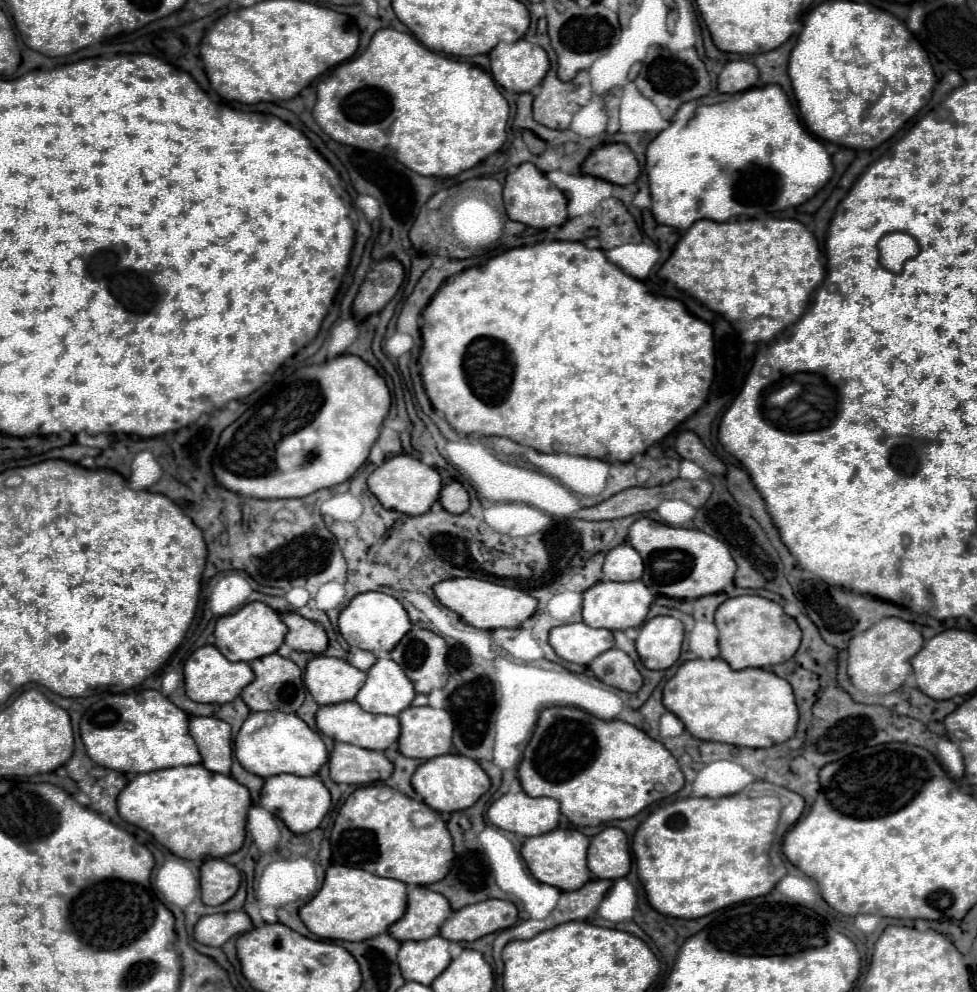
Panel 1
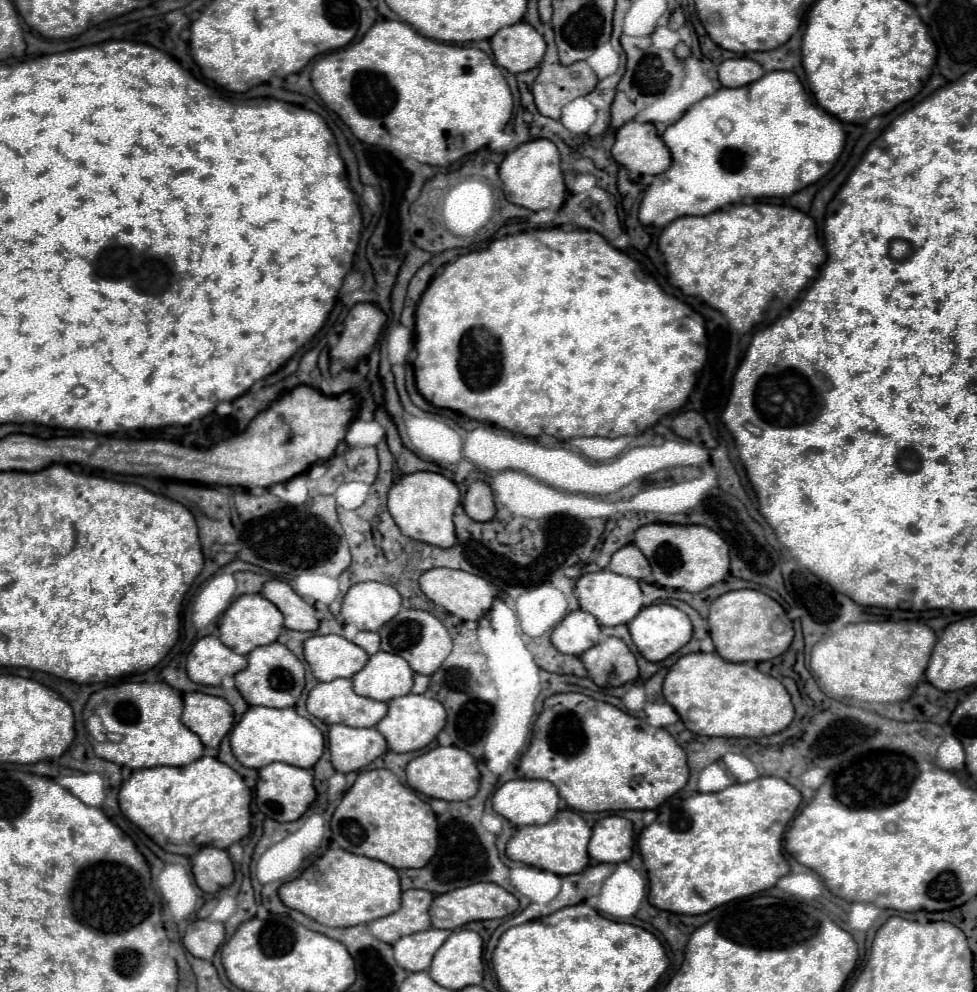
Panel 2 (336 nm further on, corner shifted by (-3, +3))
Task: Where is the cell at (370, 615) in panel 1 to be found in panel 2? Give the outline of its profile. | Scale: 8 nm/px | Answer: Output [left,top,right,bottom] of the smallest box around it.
[342,581,400,631]

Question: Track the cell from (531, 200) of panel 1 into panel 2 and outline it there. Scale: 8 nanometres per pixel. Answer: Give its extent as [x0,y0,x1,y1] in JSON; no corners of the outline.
[500,139,566,211]

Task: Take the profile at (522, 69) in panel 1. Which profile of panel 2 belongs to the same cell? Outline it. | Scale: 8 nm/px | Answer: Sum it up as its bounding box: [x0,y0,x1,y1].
[490,21,546,73]

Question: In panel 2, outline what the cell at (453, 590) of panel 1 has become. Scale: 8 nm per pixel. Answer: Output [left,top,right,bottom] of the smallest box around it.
[420,569,498,621]

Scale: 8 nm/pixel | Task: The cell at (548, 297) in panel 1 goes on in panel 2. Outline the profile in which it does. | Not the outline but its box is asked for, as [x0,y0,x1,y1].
[414,229,706,441]

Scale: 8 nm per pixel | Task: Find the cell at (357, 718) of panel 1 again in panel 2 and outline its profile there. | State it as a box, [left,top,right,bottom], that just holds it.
[306,679,388,727]

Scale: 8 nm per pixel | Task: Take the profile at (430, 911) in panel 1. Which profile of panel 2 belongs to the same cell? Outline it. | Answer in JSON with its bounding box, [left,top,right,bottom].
[368,889,432,943]

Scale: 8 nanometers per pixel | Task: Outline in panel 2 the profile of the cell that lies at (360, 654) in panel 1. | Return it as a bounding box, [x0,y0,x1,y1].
[354,631,380,655]

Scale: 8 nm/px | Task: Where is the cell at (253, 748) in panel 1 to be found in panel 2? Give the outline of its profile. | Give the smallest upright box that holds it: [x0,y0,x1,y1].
[230,707,324,769]

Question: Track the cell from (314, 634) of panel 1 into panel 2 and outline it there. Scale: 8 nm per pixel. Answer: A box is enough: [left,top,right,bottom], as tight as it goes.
[262,579,318,631]

